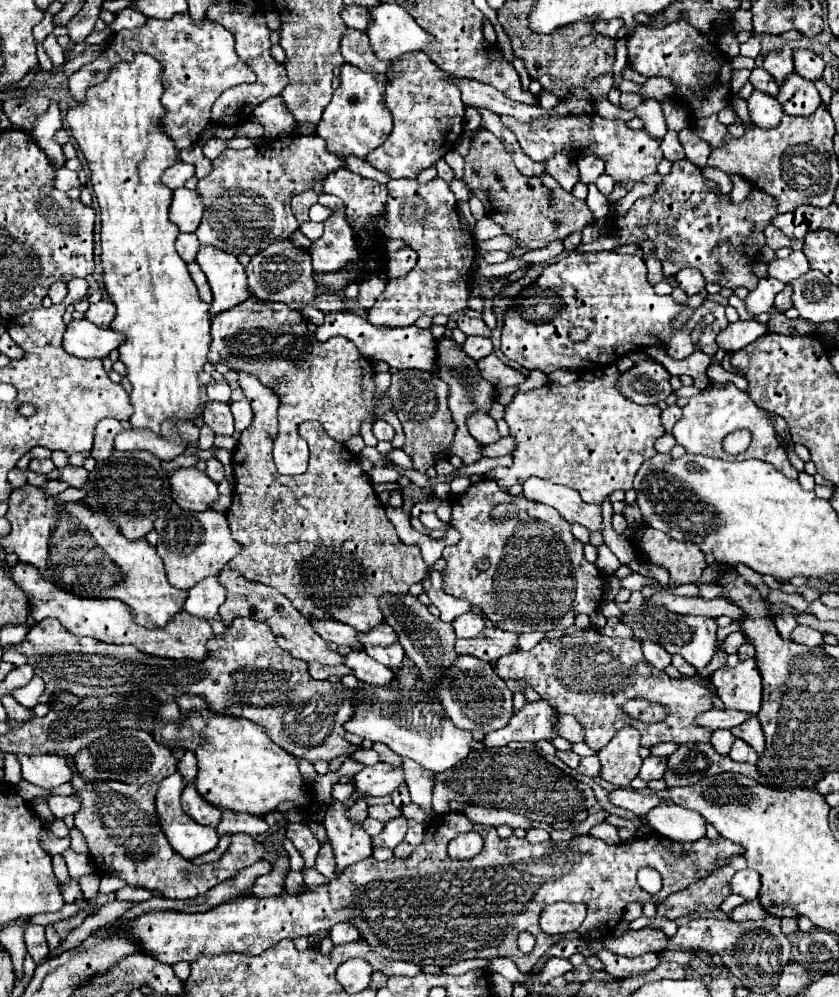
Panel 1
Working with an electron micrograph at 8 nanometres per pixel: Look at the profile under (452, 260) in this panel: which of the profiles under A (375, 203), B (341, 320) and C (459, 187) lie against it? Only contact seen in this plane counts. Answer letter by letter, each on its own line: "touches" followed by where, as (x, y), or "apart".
A: touches (385, 212)
B: touches (387, 327)
C: touches (452, 192)

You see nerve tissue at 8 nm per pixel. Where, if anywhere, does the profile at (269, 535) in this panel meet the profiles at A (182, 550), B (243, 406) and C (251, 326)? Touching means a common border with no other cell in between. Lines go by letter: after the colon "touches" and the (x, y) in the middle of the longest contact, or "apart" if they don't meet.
A: touches (233, 538)
B: touches (252, 413)
C: touches (298, 428)

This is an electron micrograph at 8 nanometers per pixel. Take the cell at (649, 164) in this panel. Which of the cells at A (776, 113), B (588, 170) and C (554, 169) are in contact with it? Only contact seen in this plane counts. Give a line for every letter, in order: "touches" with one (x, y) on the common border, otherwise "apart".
A: apart
B: touches (595, 156)
C: touches (560, 152)

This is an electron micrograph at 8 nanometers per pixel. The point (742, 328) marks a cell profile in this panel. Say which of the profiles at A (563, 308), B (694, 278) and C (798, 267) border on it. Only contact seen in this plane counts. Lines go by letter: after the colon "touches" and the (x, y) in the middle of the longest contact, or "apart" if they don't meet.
A: touches (718, 334)
B: apart
C: apart

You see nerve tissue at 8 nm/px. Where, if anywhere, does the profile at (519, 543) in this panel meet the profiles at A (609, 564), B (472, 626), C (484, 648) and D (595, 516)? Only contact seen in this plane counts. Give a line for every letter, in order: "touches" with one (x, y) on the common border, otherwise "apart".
A: touches (600, 570)
B: touches (479, 611)
C: touches (506, 630)
D: touches (549, 506)

